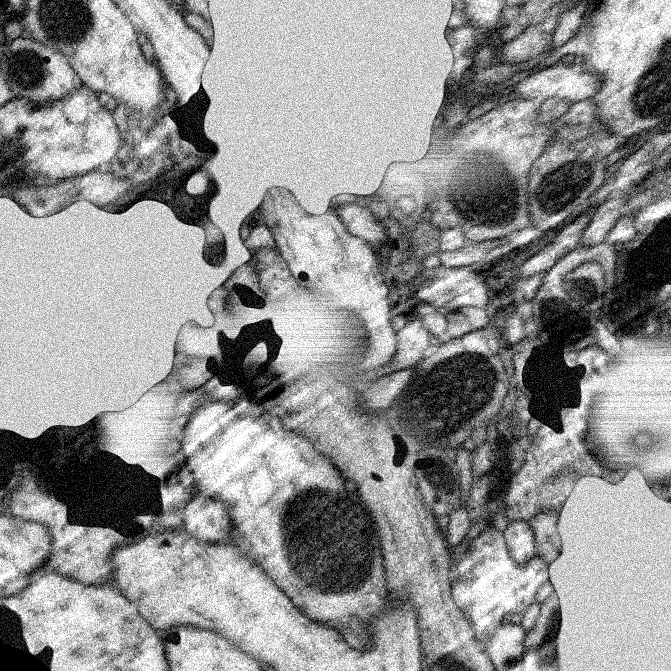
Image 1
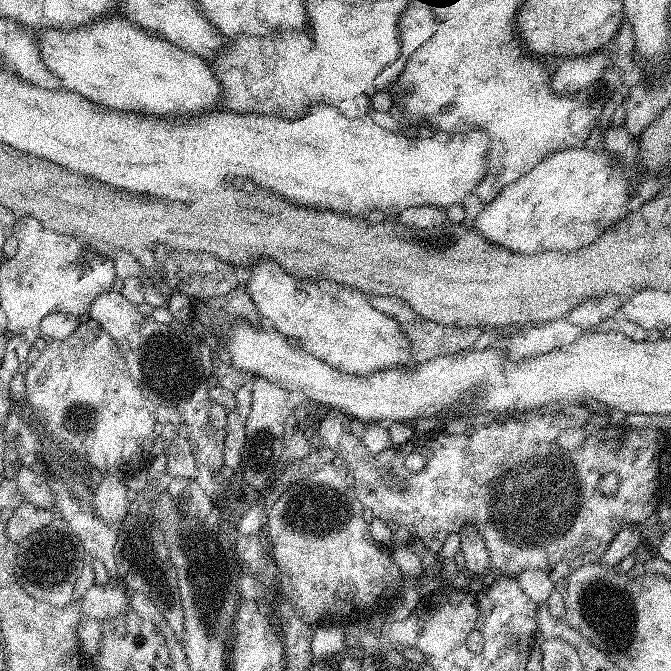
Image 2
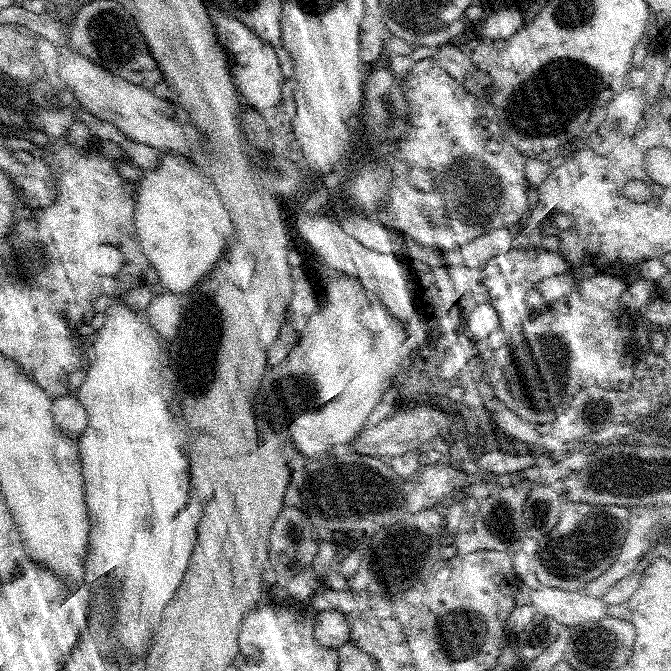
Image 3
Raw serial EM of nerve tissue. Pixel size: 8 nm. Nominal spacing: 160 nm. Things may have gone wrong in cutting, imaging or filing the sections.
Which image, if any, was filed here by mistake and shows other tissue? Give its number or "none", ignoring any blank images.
none

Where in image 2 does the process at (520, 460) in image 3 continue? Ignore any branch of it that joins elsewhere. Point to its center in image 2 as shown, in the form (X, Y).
(236, 436)

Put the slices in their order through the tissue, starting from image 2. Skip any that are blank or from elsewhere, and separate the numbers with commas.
2, 3, 1

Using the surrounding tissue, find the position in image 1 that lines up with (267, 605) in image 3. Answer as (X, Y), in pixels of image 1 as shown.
(461, 551)

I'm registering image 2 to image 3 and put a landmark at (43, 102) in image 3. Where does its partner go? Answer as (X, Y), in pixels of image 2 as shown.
(668, 71)

